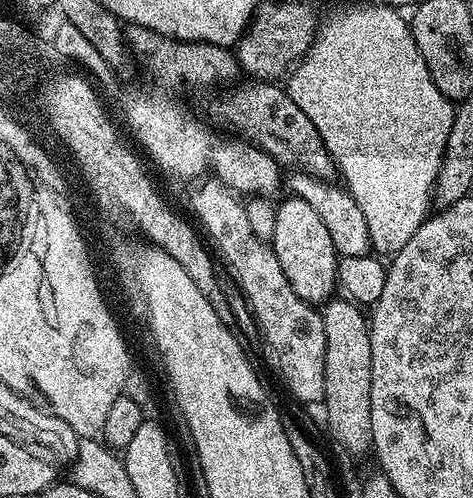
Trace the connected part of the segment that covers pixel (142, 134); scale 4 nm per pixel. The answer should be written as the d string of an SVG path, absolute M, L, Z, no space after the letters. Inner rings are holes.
M127 26L124 40L129 54L138 58L140 66L146 70L152 86L149 89L138 89L126 99L126 123L134 134L133 142L143 152L150 154L150 159L166 175L174 179L192 179L203 169L211 171L217 182L223 183L231 191L242 197L267 196L274 197L278 186L283 186L284 171L271 155L264 153L253 143L228 133L221 133L213 129L207 122L200 123L188 110L176 102L176 97L185 93L189 87L214 87L217 83L230 85L239 78L240 68L235 52L228 47L221 47L215 43L200 43L189 39L173 39L167 35L156 33L147 27Z

